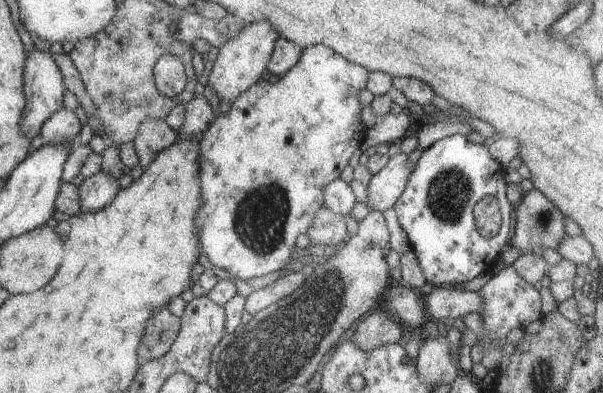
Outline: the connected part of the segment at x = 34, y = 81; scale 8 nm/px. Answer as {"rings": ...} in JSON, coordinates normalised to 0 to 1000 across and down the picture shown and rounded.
{"rings":[[[58,125],[45,142],[40,170],[38,237],[43,265],[36,277],[35,333],[48,354],[60,351],[73,310],[104,270],[104,239],[109,221],[103,204],[103,186],[83,135],[70,135]]]}

